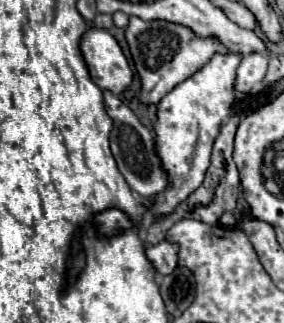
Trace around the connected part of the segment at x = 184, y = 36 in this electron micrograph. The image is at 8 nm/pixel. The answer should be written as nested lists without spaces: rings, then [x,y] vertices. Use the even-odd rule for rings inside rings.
[[[131,16],[125,36],[141,76],[141,100],[145,104],[157,104],[169,90],[199,70],[199,66],[203,66],[203,62],[207,62],[213,52],[227,52],[225,46],[215,42],[215,38],[195,38],[195,34],[191,34],[191,30],[185,26],[175,26],[163,20],[145,22],[137,16]]]

